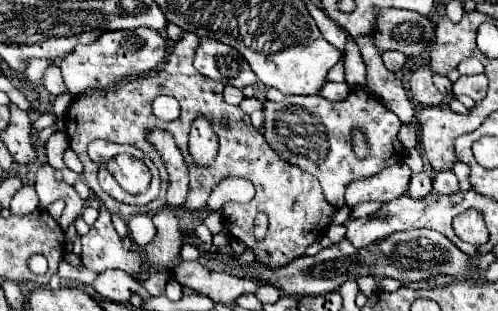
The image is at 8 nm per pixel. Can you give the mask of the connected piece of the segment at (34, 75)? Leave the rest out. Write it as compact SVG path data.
M31 59L29 61L29 67L25 71L27 79L33 83L33 85L39 85L41 83L41 77L43 77L43 71L51 65L49 59Z

